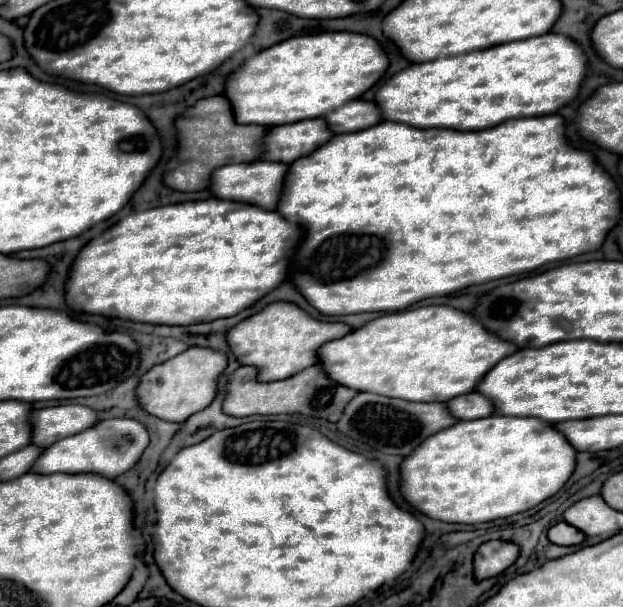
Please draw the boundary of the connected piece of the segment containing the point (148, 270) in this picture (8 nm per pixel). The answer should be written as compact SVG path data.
M204 199L146 209L120 219L80 249L68 279L64 299L72 311L120 317L152 325L194 325L232 317L286 279L286 257L300 239L300 229L280 213L248 203Z

